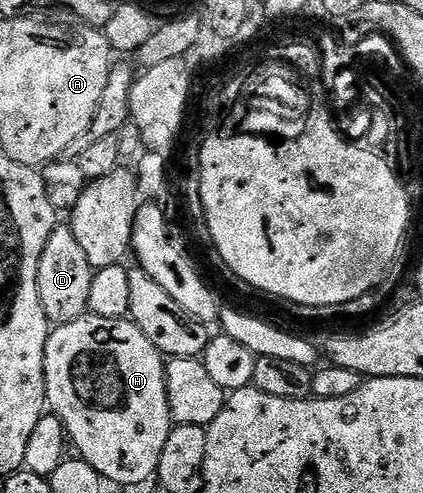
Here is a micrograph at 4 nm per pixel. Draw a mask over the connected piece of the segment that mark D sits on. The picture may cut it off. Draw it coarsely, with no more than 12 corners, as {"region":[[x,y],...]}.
{"region":[[69,224],[36,275],[51,326],[87,316],[95,272]]}

